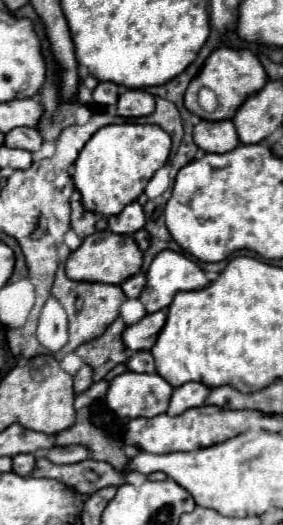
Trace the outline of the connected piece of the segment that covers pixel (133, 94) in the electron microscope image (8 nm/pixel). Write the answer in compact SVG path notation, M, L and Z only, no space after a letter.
M127 89L117 103L117 113L121 117L143 117L155 111L155 97L141 89Z

